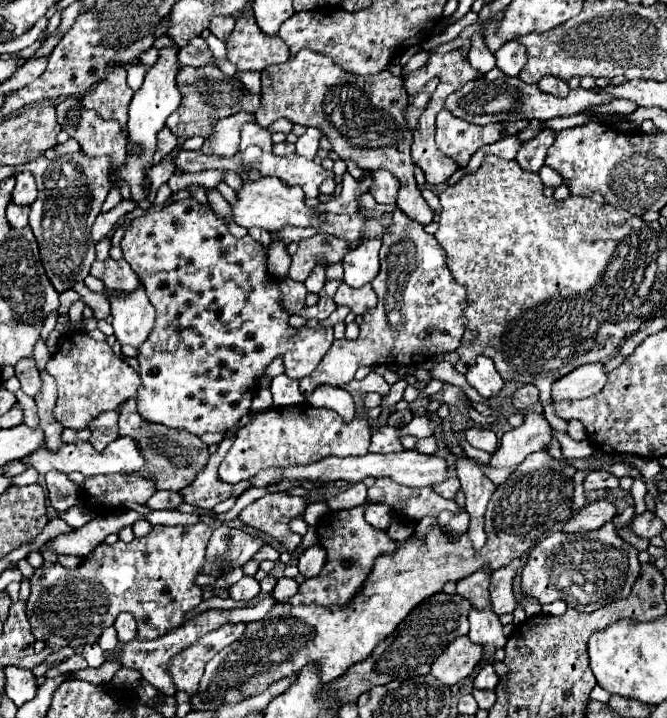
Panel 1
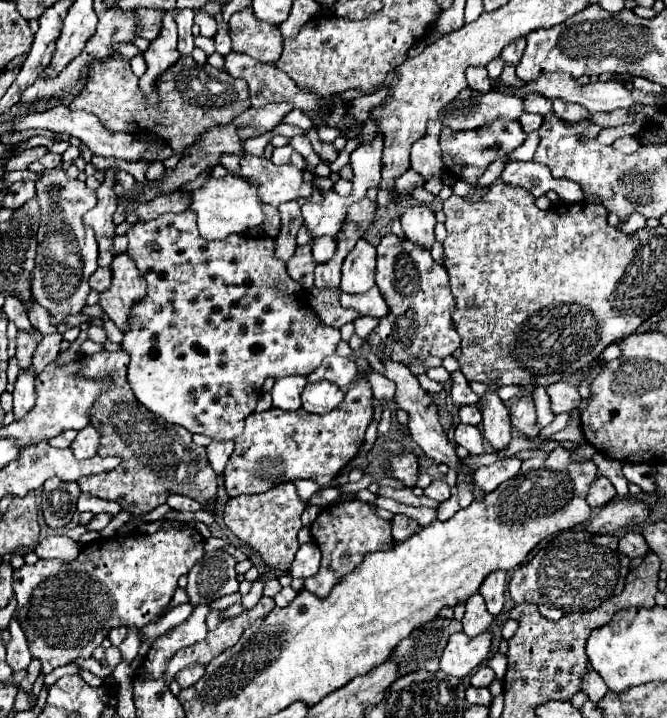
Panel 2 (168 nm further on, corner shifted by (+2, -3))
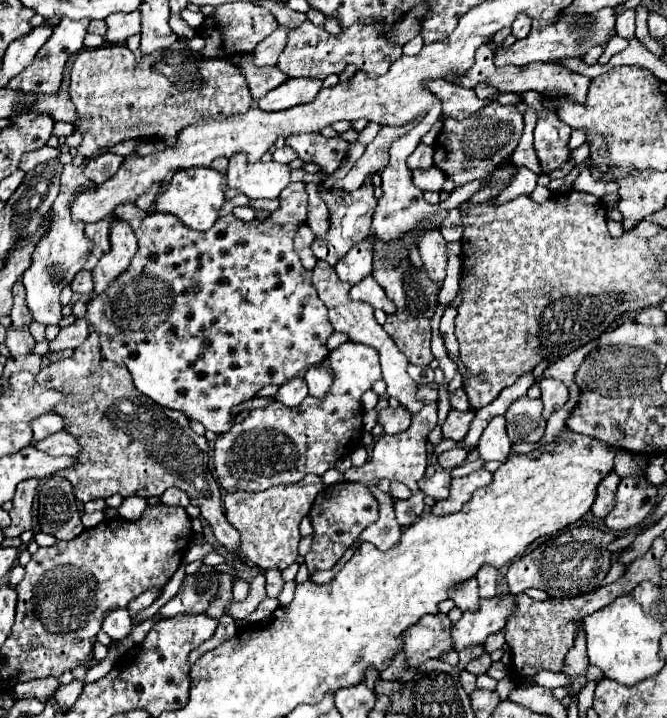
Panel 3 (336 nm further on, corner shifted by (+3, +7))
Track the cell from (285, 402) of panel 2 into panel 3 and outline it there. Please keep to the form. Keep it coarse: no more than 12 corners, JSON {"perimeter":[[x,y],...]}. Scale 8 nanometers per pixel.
{"perimeter":[[302,377],[278,387],[276,401],[296,407],[308,395]]}

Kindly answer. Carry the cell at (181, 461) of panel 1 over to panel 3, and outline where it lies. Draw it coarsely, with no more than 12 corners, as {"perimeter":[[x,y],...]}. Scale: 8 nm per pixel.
{"perimeter":[[98,333],[36,381],[82,451],[86,503],[178,487],[226,551],[206,437],[134,387]]}

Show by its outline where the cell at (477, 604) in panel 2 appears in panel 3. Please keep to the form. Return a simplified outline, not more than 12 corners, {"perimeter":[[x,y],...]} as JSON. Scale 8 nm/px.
{"perimeter":[[468,579],[450,599],[460,611],[480,609],[478,583]]}

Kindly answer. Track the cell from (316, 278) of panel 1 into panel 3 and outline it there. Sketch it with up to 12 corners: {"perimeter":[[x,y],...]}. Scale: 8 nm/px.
{"perimeter":[[308,183],[306,223],[318,237],[330,229],[328,207],[316,183]]}

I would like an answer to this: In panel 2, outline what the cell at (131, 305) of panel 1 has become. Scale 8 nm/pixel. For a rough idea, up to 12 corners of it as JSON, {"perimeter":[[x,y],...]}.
{"perimeter":[[129,253],[115,255],[99,305],[119,329],[147,287]]}

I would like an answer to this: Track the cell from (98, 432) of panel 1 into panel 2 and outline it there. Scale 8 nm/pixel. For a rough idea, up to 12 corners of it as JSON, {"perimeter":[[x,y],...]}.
{"perimeter":[[87,425],[69,445],[75,459],[97,455],[99,435]]}

